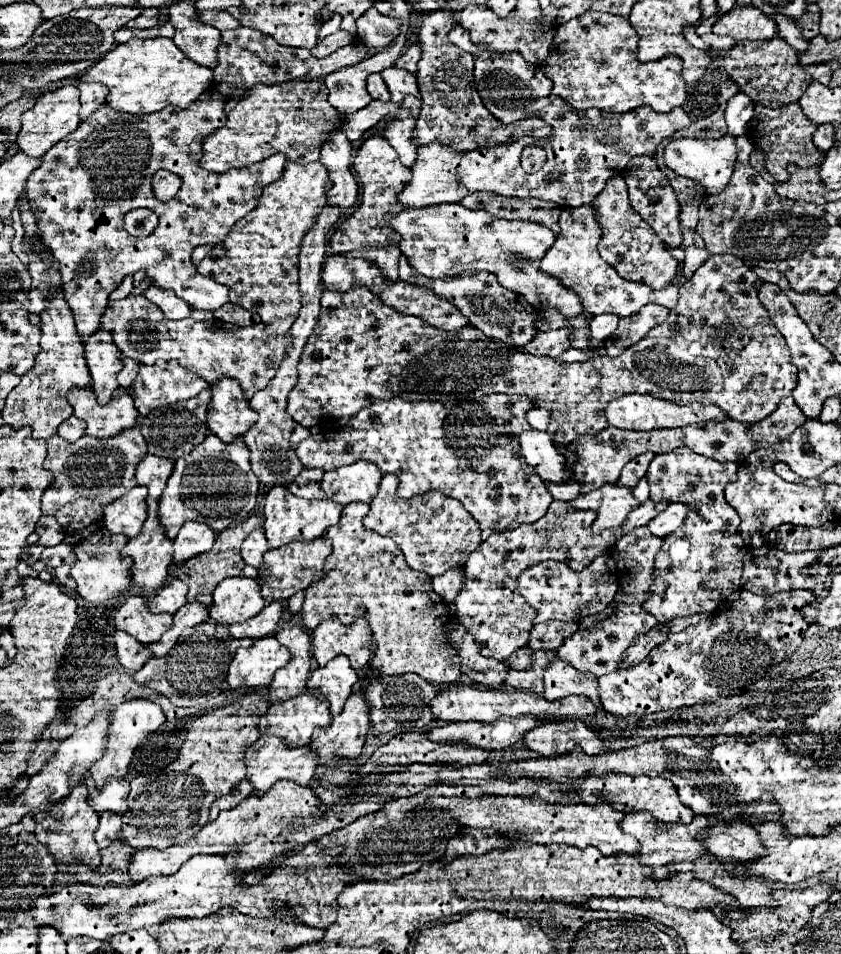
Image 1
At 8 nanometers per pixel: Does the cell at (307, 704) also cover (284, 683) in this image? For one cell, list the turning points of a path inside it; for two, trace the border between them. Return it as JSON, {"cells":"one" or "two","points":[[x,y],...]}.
{"cells":"two","points":[[268,706],[280,703],[281,701],[288,701],[289,699],[301,696],[303,693],[306,693],[307,691]]}

